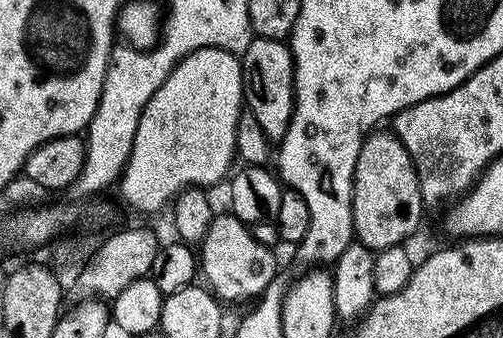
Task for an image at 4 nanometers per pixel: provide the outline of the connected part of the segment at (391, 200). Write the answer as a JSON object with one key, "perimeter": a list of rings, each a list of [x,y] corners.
{"perimeter":[[[370,133],[359,148],[359,156],[355,160],[355,172],[353,173],[353,233],[356,241],[363,243],[365,247],[374,252],[408,243],[408,238],[416,232],[417,225],[421,222],[421,210],[423,211],[421,189],[411,156],[403,148],[396,134],[377,133]]]}

